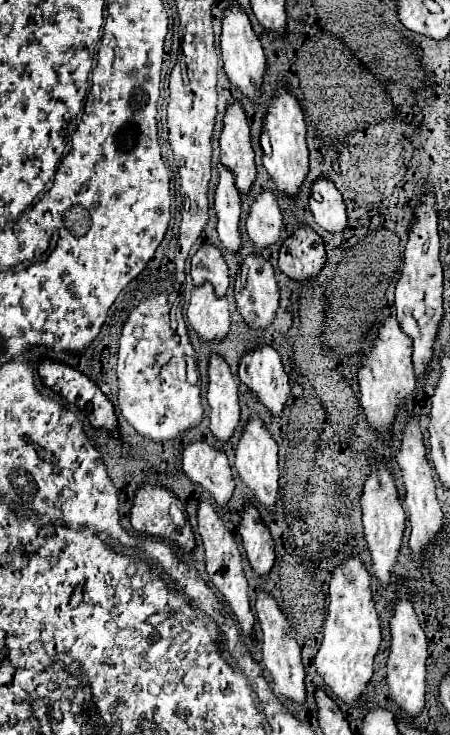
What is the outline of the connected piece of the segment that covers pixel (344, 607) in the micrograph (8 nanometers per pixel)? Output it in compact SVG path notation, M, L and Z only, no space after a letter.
M343 560L333 570L329 600L323 642L315 656L315 664L329 690L351 704L365 692L367 682L371 680L373 658L381 644L381 622L375 610L371 574L361 560Z

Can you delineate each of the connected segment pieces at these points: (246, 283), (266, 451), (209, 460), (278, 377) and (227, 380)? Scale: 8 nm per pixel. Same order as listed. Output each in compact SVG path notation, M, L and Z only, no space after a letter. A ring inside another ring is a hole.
M249 254L239 264L235 276L235 300L243 320L253 330L263 330L273 322L279 306L275 270L261 254Z
M251 416L247 424L243 426L241 438L237 442L237 452L235 452L235 470L239 472L241 480L255 492L257 500L265 504L267 508L273 510L275 506L275 496L279 488L279 470L277 470L277 442L273 440L271 432L265 428L261 416Z
M197 440L183 450L183 472L219 504L227 504L233 494L233 476L223 450L211 446L207 440Z
M261 344L247 350L239 358L239 378L275 416L281 414L291 386L279 352L273 346Z
M211 352L207 400L211 406L211 432L219 442L227 442L239 424L237 388L239 378L231 374L225 358L217 352Z

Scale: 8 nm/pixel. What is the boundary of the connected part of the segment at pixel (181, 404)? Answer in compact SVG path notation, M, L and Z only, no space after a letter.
M167 292L153 294L131 310L121 330L117 378L121 414L139 434L165 442L201 422L203 406L200 385L189 384L185 378L187 356L193 356L187 324L183 322L181 312L171 310Z

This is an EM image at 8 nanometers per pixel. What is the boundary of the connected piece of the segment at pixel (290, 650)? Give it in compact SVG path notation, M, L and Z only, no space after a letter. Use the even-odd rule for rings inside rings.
M265 590L257 592L255 612L257 612L259 624L261 624L261 630L263 630L263 668L267 672L271 672L273 692L277 696L281 694L283 698L289 698L297 704L305 704L305 670L303 670L303 664L301 664L299 644L295 642L295 638L287 630L289 620L283 616L277 600Z

